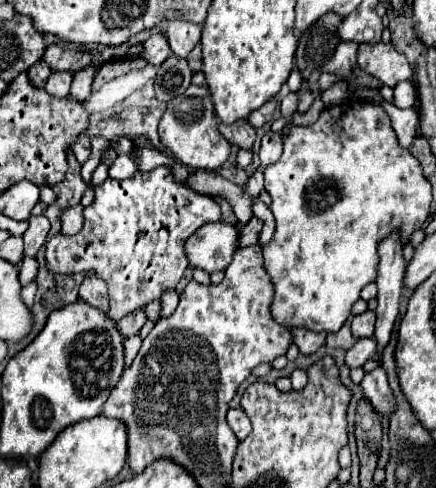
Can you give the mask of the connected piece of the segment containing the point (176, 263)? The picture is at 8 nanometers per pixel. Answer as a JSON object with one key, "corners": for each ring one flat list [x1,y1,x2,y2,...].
{"corners":[[157,167,157,169,151,169,151,171,139,171,135,173,131,179,123,179,123,181,115,181,115,179,105,179,99,187,95,187,95,199,89,207,85,207,83,211,83,217,85,217,85,223,83,223,83,229,73,235,73,237,67,237,67,235,61,235,57,233,51,241,47,241,47,263,49,263,49,269,53,273,79,273,79,271,95,271,109,287,109,311,107,315,113,319,113,321,121,321,125,315,129,315,131,311,135,311,137,307,143,307,155,299,161,299,161,295,167,291,167,289,175,289,175,285,179,283,179,279,183,277,183,271,187,269,187,253,183,253,183,245,187,241,189,235,193,235,201,225,205,223,211,223,211,221,219,221,221,213,219,213,219,205,217,201,211,197,211,195,199,195,195,191,191,191,187,185,179,183,173,175,173,171,169,167]]}

